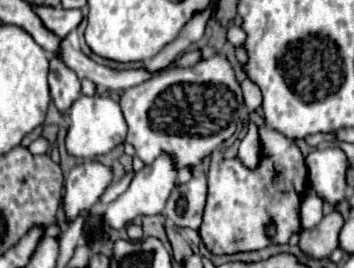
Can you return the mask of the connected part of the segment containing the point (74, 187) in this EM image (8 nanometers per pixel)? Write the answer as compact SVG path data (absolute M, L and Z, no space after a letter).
M85 161L73 167L65 181L63 197L63 211L67 223L73 223L83 211L89 211L99 201L111 179L111 169L95 161Z

